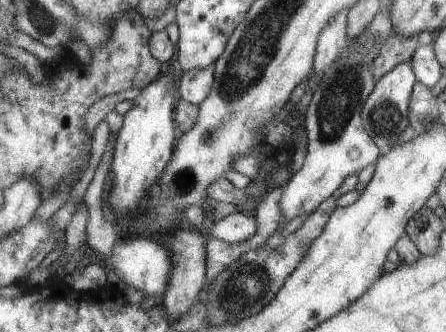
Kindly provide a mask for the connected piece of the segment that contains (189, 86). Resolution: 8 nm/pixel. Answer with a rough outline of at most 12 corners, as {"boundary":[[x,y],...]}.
{"boundary":[[215,63],[183,71],[179,96],[200,105],[211,94]]}

